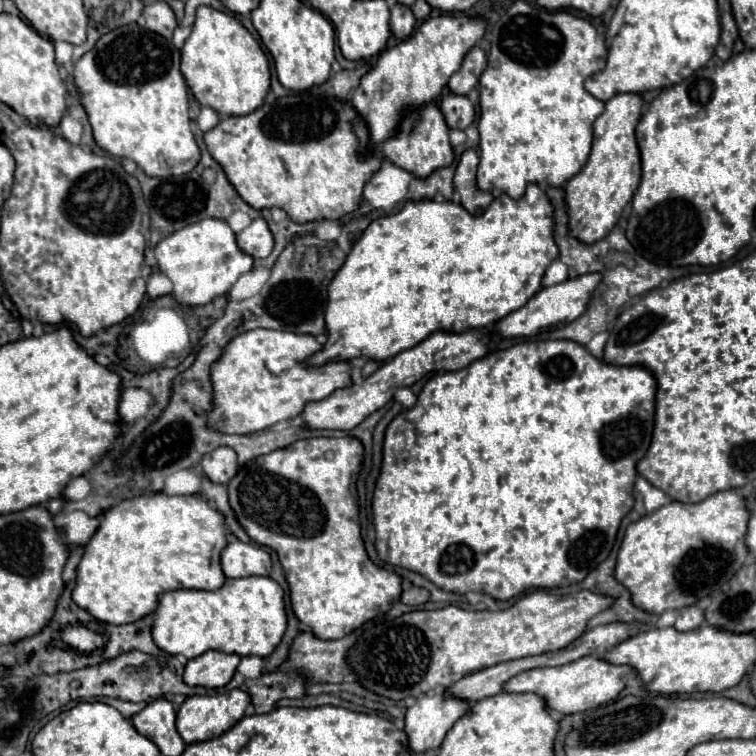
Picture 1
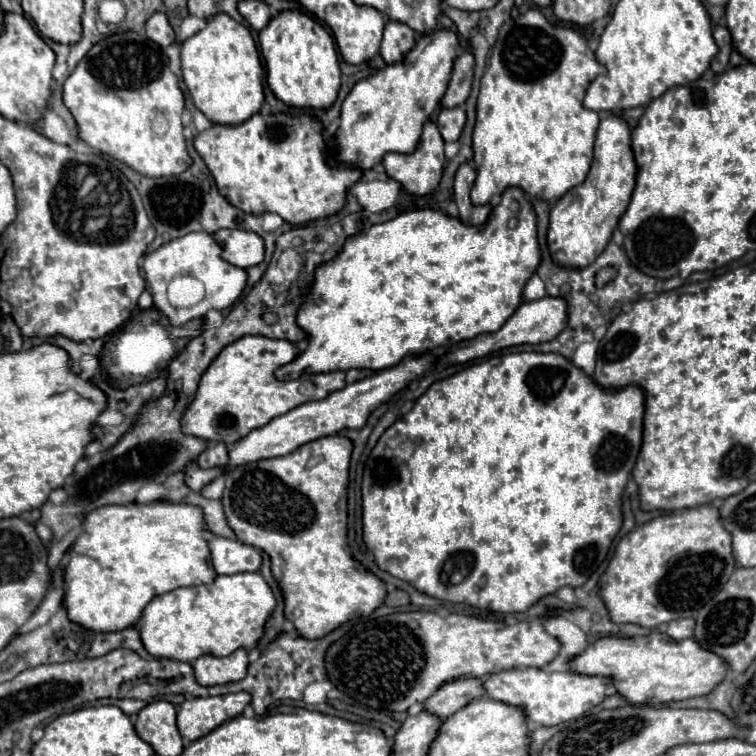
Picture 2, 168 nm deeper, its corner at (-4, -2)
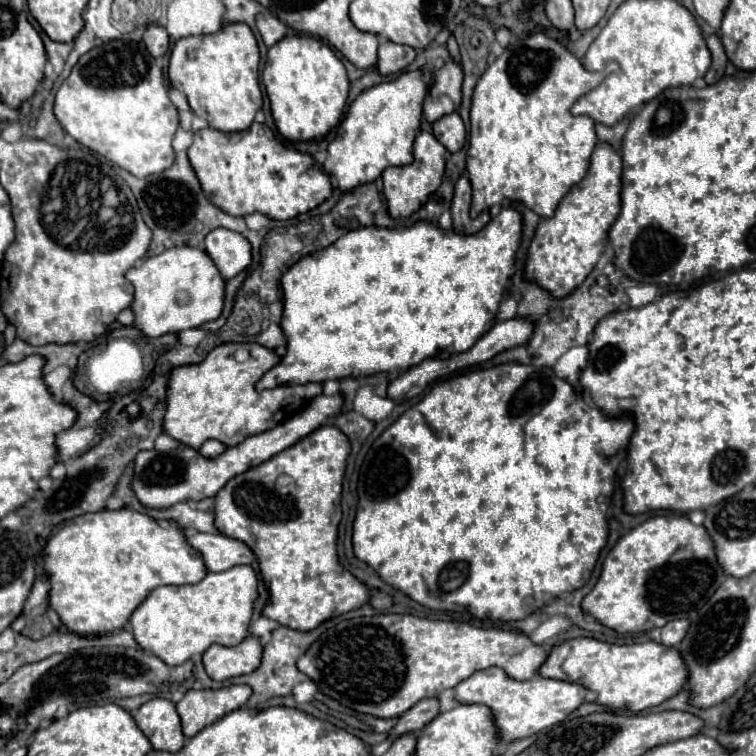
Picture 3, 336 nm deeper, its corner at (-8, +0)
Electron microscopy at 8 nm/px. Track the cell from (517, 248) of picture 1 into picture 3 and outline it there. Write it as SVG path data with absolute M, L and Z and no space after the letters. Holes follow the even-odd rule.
M505 206L493 222L489 222L481 232L471 234L471 236L459 236L453 230L441 230L439 226L431 222L417 222L411 228L401 228L401 230L389 230L389 228L359 228L353 232L347 232L341 236L337 242L331 246L303 256L299 262L295 262L281 278L281 288L283 288L283 316L281 316L281 330L287 338L287 352L279 360L277 366L273 366L257 384L257 390L263 388L275 388L277 384L309 384L309 382L325 382L325 380L335 380L335 378L357 378L361 376L371 376L377 372L395 372L395 370L407 370L417 364L421 364L425 358L449 358L453 354L465 352L489 326L495 322L495 314L499 310L499 304L503 300L503 292L513 276L515 270L515 252L519 248L519 238L521 238L521 216L517 210Z

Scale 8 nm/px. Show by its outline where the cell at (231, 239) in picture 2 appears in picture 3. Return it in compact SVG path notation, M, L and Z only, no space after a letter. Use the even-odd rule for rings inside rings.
M217 228L209 232L203 240L203 250L225 280L237 276L251 264L251 244L233 230Z

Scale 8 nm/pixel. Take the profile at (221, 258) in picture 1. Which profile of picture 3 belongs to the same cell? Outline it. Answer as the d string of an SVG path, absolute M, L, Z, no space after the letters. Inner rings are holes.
M175 246L157 256L143 260L141 266L135 266L125 272L125 278L133 284L133 304L131 310L135 314L133 326L145 338L157 338L163 334L177 334L189 328L197 328L205 322L219 318L223 310L225 298L225 280L217 274L213 262L201 248L191 246ZM177 290L185 290L189 294L189 302L179 306L175 300Z

